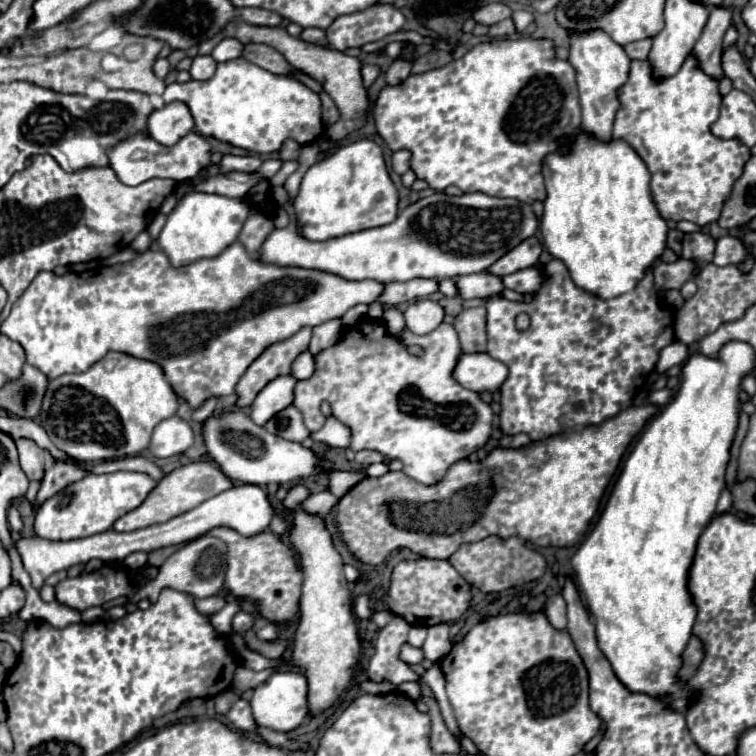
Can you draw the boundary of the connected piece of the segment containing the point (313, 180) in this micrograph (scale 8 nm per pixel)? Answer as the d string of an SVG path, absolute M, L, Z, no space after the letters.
M370 139L350 143L334 153L328 152L330 145L330 140L319 143L319 149L326 156L304 173L298 195L292 201L304 237L310 241L326 241L392 223L398 213L398 191L388 175L382 149Z

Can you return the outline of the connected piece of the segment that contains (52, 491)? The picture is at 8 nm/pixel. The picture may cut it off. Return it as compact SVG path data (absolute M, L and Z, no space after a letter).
M56 461L46 473L44 473L44 479L42 479L42 485L36 493L36 509L46 501L50 499L52 495L56 495L58 491L62 491L66 485L82 479L84 475L88 475L86 471L78 469L76 465L68 465L68 463L62 463L62 461Z

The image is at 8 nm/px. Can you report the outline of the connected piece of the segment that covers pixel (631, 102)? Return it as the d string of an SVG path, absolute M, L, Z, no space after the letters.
M688 57L682 69L668 79L654 79L648 61L632 61L628 83L620 89L622 107L618 109L614 123L614 139L626 141L646 163L652 173L652 195L656 207L664 219L670 221L692 221L708 225L720 217L722 205L728 199L734 181L742 175L746 161L752 157L748 147L738 139L714 137L710 125L718 119L722 97L718 93L718 81L702 73L698 61Z

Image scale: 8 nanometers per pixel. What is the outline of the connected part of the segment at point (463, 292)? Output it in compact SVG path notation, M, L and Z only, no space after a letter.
M486 271L476 275L456 277L456 285L462 299L490 299L490 297L500 297L504 291L502 279Z

